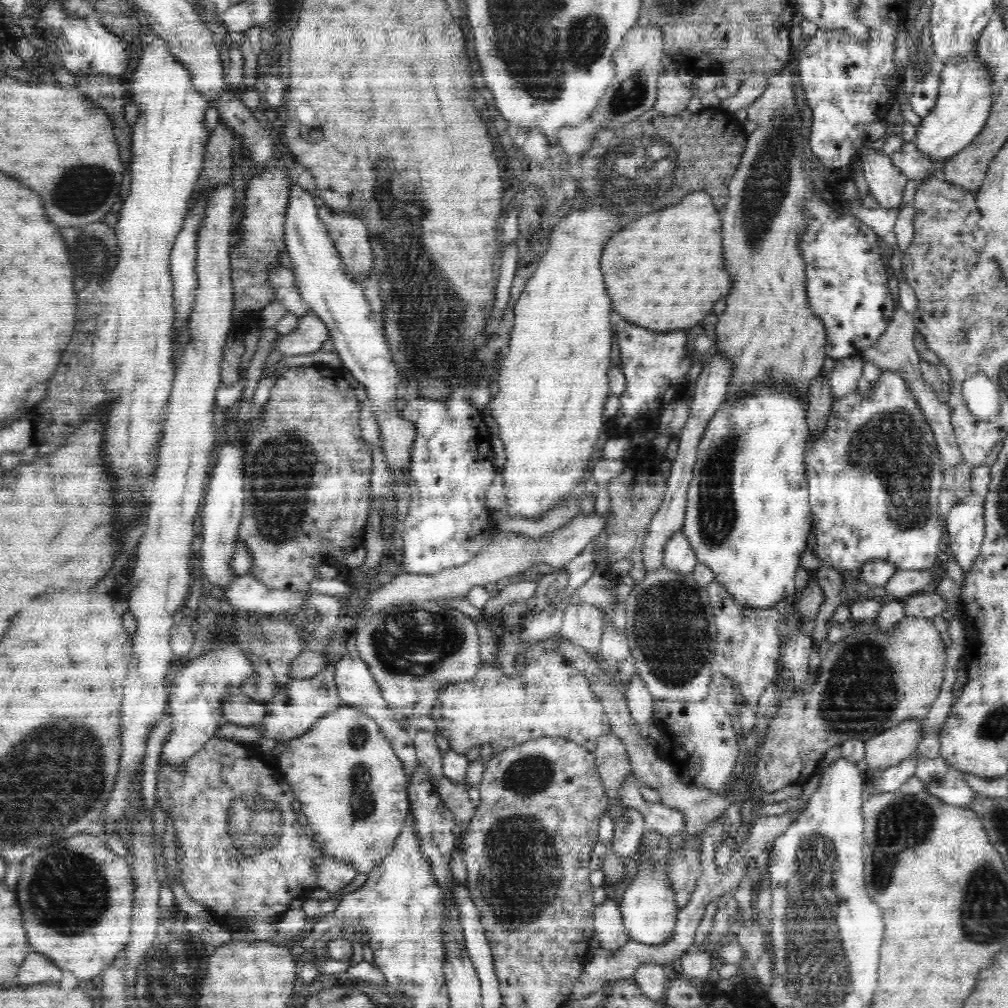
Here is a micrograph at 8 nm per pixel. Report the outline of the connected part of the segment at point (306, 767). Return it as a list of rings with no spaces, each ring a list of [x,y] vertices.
[[[349,704],[341,705],[337,710],[329,712],[323,718],[320,718],[308,733],[300,738],[294,738],[286,742],[286,748],[278,755],[278,769],[289,782],[290,787],[294,790],[295,798],[301,804],[301,816],[305,825],[313,830],[313,840],[318,848],[326,855],[336,858],[339,862],[344,861],[351,864],[357,872],[369,873],[376,868],[377,863],[391,854],[394,844],[402,828],[404,828],[404,820],[406,820],[409,812],[409,798],[407,793],[407,775],[404,773],[402,761],[396,757],[388,738],[383,734],[383,730],[378,727],[376,720],[365,714],[358,706]]]

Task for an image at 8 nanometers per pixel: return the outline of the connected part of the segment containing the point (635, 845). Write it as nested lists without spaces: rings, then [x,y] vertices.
[[[628,812],[617,819],[614,825],[614,838],[611,843],[612,851],[620,854],[623,860],[630,860],[641,846],[641,836],[646,830],[646,824],[639,814]]]

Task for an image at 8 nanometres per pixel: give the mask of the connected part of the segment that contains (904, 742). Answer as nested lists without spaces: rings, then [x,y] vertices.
[[[906,720],[886,730],[884,734],[870,738],[865,743],[864,757],[869,767],[869,774],[892,768],[891,766],[896,766],[901,760],[915,753],[920,742],[924,740],[921,734],[922,723]]]

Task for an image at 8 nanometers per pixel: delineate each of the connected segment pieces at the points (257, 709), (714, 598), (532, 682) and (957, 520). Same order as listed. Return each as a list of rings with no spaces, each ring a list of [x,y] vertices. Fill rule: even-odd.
[[[230,695],[222,701],[224,718],[226,723],[232,723],[238,727],[258,728],[262,720],[266,718],[268,709],[264,702],[251,701],[246,695]]]
[[[717,580],[707,586],[710,604],[714,609],[717,628],[717,645],[714,657],[714,671],[726,675],[734,683],[739,696],[752,708],[757,708],[762,692],[779,679],[780,656],[784,639],[778,635],[778,624],[785,620],[786,603],[778,602],[766,610],[738,606],[728,594],[725,586]]]
[[[557,635],[552,638],[548,638],[544,641],[538,641],[534,645],[528,647],[527,653],[524,656],[525,664],[522,672],[517,669],[511,674],[506,675],[500,671],[499,664],[489,664],[483,663],[479,666],[478,676],[472,679],[472,682],[461,682],[461,683],[450,683],[446,685],[440,692],[438,702],[436,706],[432,708],[431,718],[435,720],[437,731],[444,737],[448,743],[450,743],[450,749],[454,750],[458,754],[466,754],[472,748],[482,747],[484,744],[490,744],[492,747],[492,752],[498,754],[504,750],[510,750],[514,746],[520,746],[524,742],[530,742],[531,740],[536,740],[538,738],[564,738],[565,740],[572,740],[576,742],[576,745],[582,746],[585,750],[588,750],[591,754],[595,754],[596,746],[598,746],[598,741],[600,736],[606,736],[606,734],[612,734],[612,729],[610,729],[610,721],[606,718],[606,712],[600,704],[597,694],[591,689],[588,679],[576,668],[574,665],[564,657],[564,653],[556,652],[556,641],[559,639]]]
[[[970,493],[948,512],[949,548],[965,573],[976,560],[985,535],[984,495]]]

